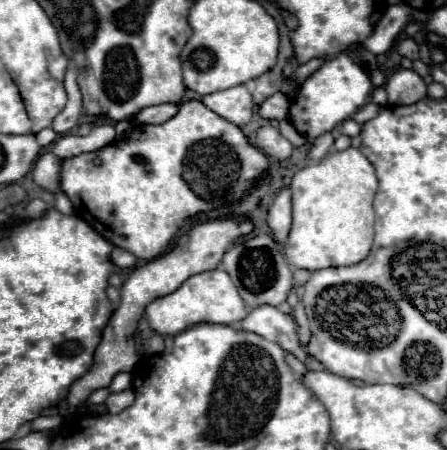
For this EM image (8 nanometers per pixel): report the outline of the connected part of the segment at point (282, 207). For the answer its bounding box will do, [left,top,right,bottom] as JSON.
[268,189,292,245]

